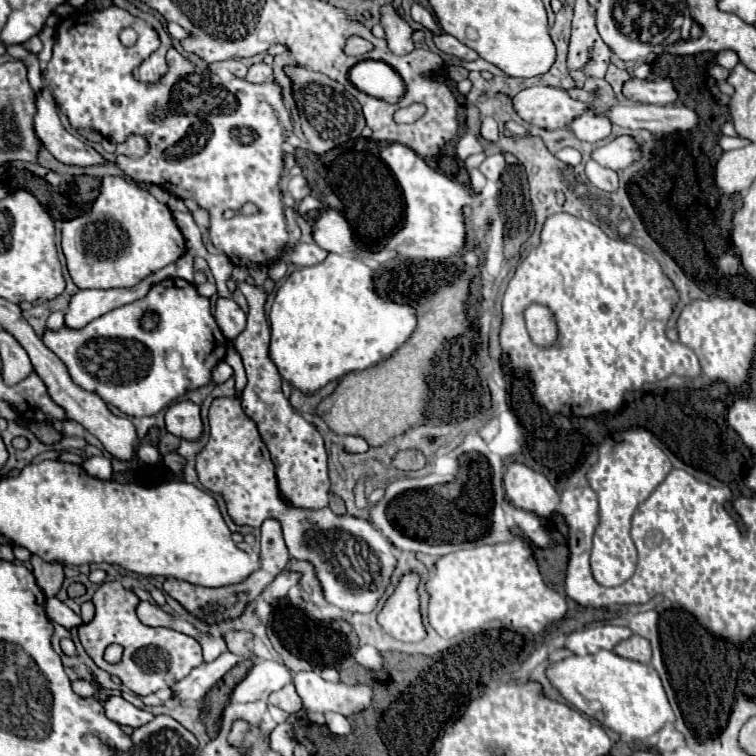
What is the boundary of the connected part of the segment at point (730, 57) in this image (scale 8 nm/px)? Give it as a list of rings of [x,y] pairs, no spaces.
[[[723,50],[716,54],[716,62],[718,62],[720,66],[724,66],[726,70],[732,70],[732,68],[738,64],[739,59],[735,52]]]

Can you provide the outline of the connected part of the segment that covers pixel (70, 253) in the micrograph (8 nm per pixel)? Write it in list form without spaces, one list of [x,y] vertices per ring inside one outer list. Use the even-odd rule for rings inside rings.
[[[108,176],[102,178],[100,196],[96,198],[92,210],[80,218],[62,222],[62,250],[66,256],[68,272],[78,288],[128,288],[176,262],[186,252],[186,246],[184,236],[166,204],[160,204],[148,190],[140,190],[128,184],[124,178]],[[86,258],[92,258],[96,262],[86,264]]]

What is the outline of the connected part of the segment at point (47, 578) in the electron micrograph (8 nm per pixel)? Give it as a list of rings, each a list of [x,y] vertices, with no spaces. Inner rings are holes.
[[[36,556],[36,582],[48,598],[56,596],[62,586],[62,580],[64,580],[62,568],[64,566],[60,562],[44,562],[42,558]]]

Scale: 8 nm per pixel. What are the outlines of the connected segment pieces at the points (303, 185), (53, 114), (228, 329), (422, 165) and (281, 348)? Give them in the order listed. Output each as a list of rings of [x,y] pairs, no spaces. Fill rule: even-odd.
[[[294,176],[288,182],[288,192],[290,192],[290,196],[294,200],[302,200],[304,196],[310,194],[310,186],[308,186],[308,182],[306,182],[304,176]]]
[[[42,90],[36,100],[38,112],[34,116],[34,130],[42,140],[44,148],[60,162],[72,166],[98,166],[110,164],[100,152],[96,152],[90,144],[72,136],[60,122],[56,102],[48,90]]]
[[[218,298],[214,318],[226,338],[238,336],[246,326],[246,314],[240,310],[240,306],[232,298]]]
[[[386,144],[378,156],[392,172],[404,200],[404,216],[400,228],[390,236],[392,248],[404,258],[422,258],[422,260],[442,260],[460,250],[466,244],[466,224],[464,224],[464,202],[472,202],[480,188],[486,184],[486,178],[480,170],[470,170],[470,182],[460,184],[446,174],[430,168],[412,148],[404,144]]]
[[[328,254],[324,262],[310,268],[296,268],[278,288],[270,310],[270,358],[276,364],[280,376],[296,390],[312,396],[332,380],[372,368],[374,364],[390,358],[414,332],[418,314],[416,308],[406,302],[394,302],[380,298],[374,284],[376,272],[360,258],[348,254]]]

